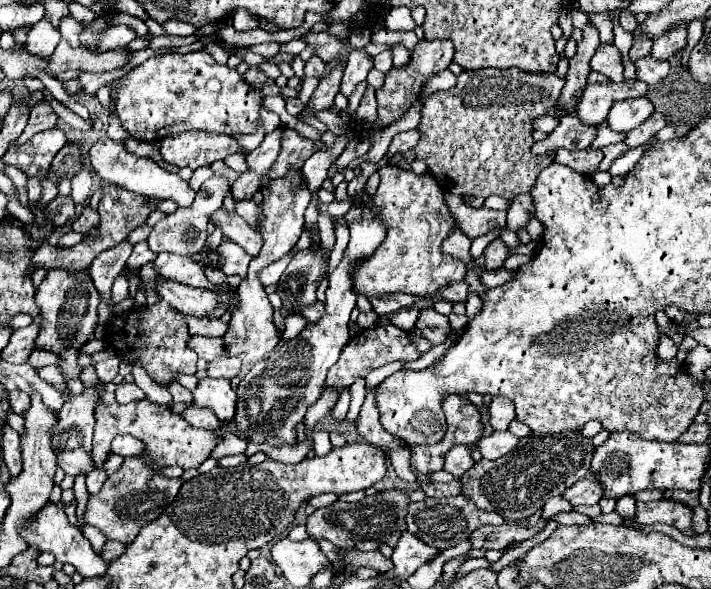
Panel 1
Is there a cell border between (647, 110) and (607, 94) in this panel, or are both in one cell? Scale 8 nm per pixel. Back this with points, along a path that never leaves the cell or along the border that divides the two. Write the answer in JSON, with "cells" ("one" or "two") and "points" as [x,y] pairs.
{"cells":"two","points":[[605,124],[605,120],[614,103],[625,101],[629,98],[646,97]]}

